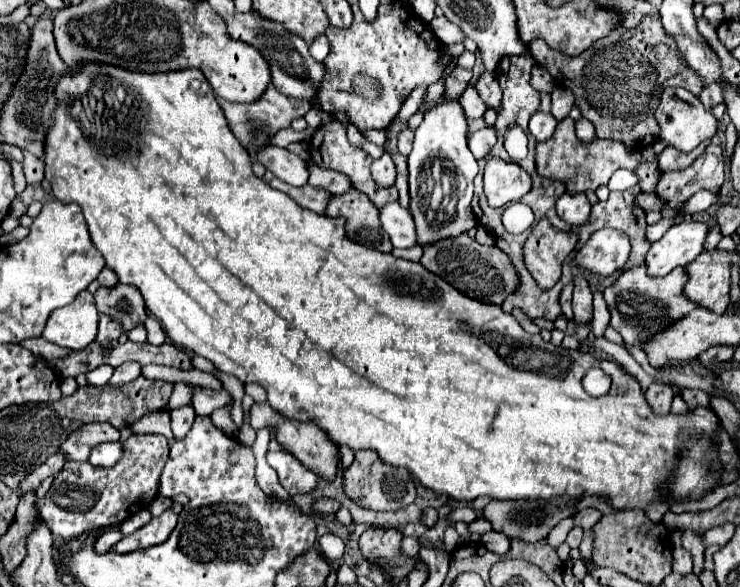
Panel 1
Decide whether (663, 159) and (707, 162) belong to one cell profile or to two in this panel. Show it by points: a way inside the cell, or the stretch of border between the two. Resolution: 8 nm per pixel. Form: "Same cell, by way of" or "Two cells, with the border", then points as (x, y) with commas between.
Two cells, with the border (660, 173), (667, 170), (672, 172), (687, 169), (704, 153), (711, 143)

